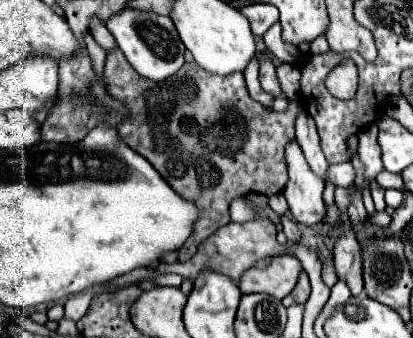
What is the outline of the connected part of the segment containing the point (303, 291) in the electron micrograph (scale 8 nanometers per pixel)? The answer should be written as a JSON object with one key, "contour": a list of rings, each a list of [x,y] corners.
{"contour":[[[301,273],[297,287],[283,299],[283,305],[285,305],[285,307],[291,307],[291,305],[295,305],[295,303],[305,303],[307,297],[309,297],[309,291],[311,291],[311,287],[309,287],[309,277],[307,277],[307,273]]]}

